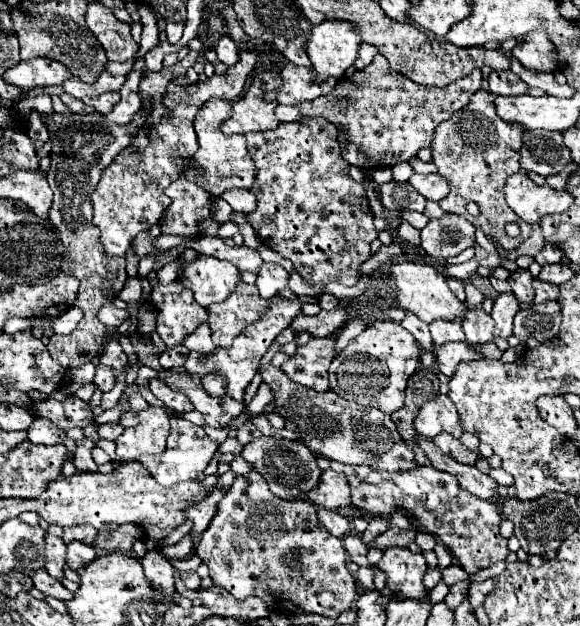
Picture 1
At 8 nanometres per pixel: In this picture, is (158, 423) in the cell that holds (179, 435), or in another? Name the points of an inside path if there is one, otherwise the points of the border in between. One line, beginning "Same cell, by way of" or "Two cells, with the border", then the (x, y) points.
Two cells, with the border (139, 461), (144, 455), (161, 455), (166, 450), (167, 438), (171, 429), (171, 419)

